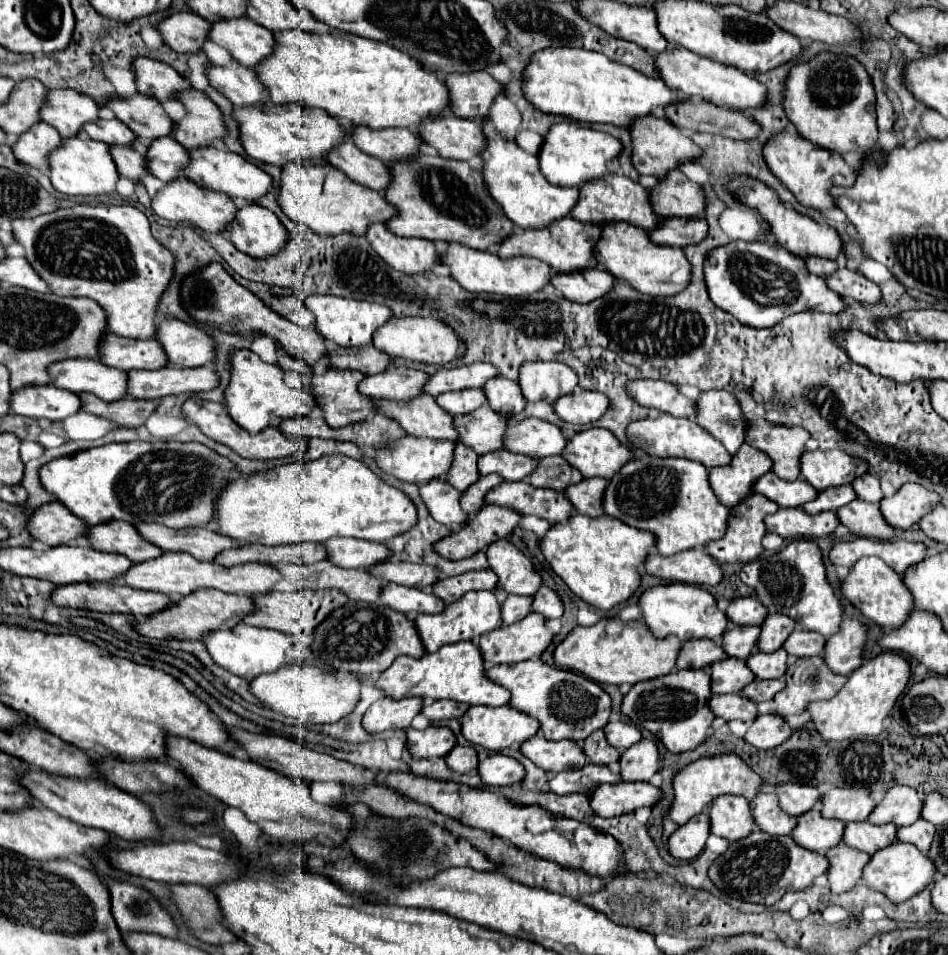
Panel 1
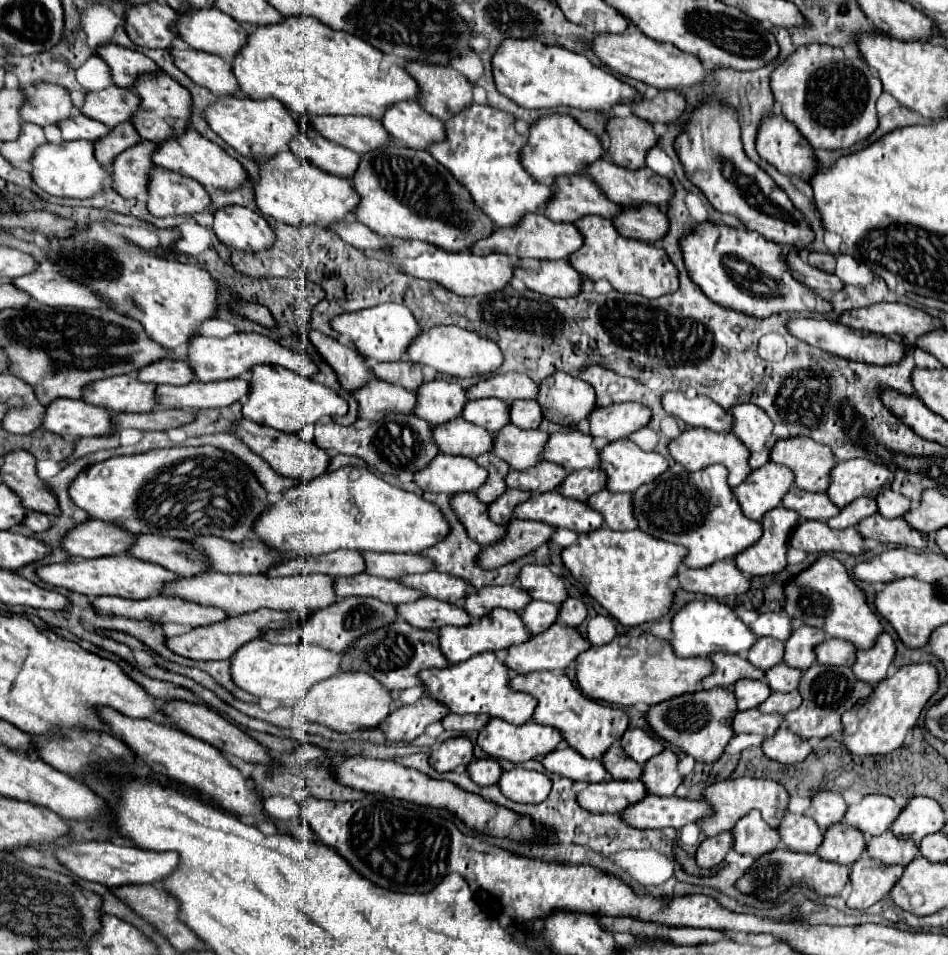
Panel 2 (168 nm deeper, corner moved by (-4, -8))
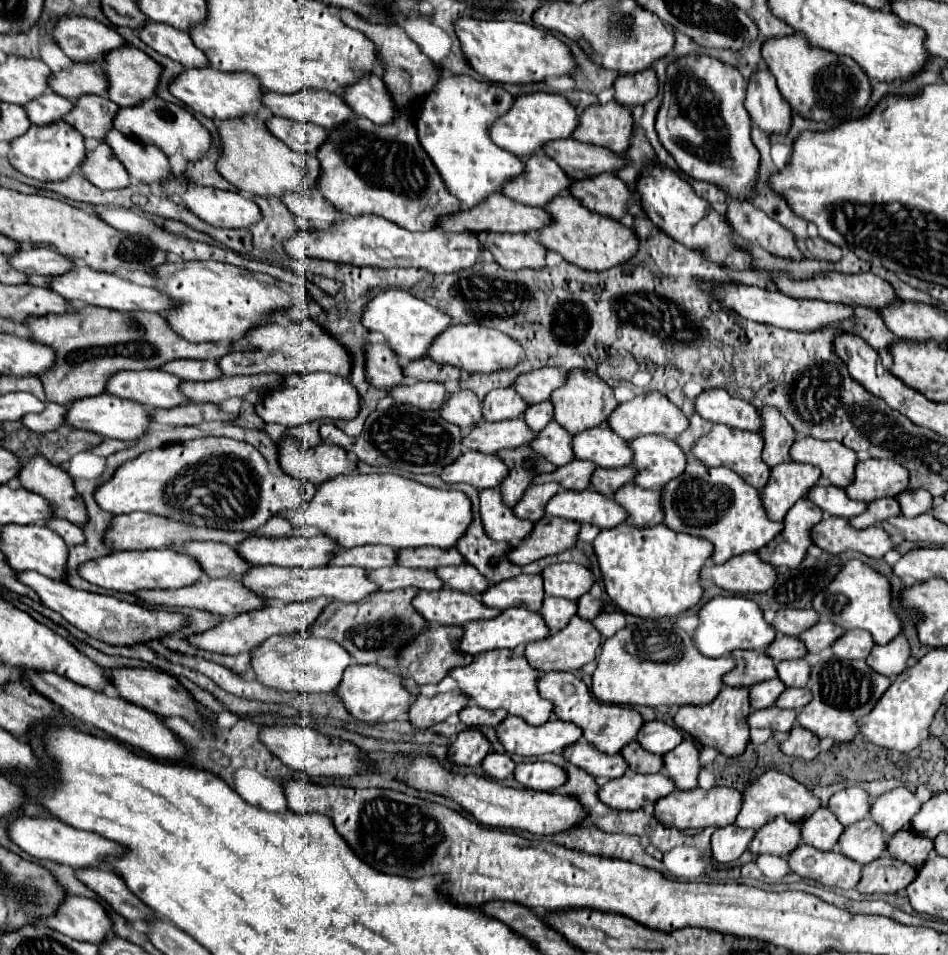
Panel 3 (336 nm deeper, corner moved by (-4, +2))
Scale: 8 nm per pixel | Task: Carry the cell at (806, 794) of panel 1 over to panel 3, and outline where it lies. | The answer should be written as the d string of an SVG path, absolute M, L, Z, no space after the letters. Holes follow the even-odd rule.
M848 787L830 797L828 809L846 827L846 825L852 825L852 823L868 817L870 795L860 787Z

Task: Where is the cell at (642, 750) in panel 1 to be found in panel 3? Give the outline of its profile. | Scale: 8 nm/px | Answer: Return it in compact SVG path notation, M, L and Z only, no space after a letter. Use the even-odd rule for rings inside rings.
M682 741L676 749L668 751L664 757L664 773L674 781L678 789L694 789L696 777L702 769L698 761L698 747L692 741Z

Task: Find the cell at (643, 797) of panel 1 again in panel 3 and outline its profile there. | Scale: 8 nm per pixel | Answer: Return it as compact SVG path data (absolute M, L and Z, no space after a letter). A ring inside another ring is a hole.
M712 787L708 791L704 789L690 789L690 791L672 791L664 799L658 799L654 805L654 817L664 827L676 827L676 829L704 829L704 827L724 827L732 825L732 819L736 819L740 811L740 791L728 789L728 787Z

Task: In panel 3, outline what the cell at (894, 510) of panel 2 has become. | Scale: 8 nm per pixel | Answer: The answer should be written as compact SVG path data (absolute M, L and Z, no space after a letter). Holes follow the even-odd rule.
M906 489L900 495L896 495L896 501L900 503L904 517L916 517L932 507L932 497L924 489Z

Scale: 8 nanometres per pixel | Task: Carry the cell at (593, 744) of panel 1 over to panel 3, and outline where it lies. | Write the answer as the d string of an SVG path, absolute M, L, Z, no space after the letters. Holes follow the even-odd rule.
M636 741L622 747L620 755L626 759L630 771L634 773L658 773L662 769L662 757L644 751Z

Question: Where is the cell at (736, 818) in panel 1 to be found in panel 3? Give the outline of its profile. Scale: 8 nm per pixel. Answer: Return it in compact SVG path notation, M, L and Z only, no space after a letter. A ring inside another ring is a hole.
M778 815L756 831L750 841L750 851L754 855L770 853L786 857L792 849L796 849L796 845L800 845L800 825L788 823L782 815Z

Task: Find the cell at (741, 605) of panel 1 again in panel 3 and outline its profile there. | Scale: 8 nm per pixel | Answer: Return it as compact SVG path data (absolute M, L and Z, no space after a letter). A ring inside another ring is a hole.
M780 609L772 621L772 627L782 635L798 637L802 631L812 627L818 621L816 611L812 609Z

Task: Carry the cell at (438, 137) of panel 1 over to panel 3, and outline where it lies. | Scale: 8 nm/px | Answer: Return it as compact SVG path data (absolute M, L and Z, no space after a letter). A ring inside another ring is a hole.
M368 75L364 83L356 83L356 87L344 95L344 101L360 117L366 117L376 125L392 123L396 119L396 105L382 75Z

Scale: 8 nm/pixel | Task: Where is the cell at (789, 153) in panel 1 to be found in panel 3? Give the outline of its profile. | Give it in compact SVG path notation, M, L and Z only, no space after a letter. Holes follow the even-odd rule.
M762 67L748 81L746 111L768 135L788 135L792 127L792 107L776 87L772 73Z

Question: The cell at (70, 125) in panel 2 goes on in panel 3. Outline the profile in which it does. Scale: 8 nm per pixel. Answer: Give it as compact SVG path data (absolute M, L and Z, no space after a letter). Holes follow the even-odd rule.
M48 93L44 99L36 99L36 103L28 103L28 117L34 125L52 125L64 119L66 113L74 109L74 103L64 99L62 95Z

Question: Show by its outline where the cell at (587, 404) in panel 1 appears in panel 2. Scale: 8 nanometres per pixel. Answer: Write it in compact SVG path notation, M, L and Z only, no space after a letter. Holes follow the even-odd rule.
M614 403L608 407L596 407L590 415L590 433L604 437L606 441L626 439L634 431L646 427L652 419L648 407L640 403Z

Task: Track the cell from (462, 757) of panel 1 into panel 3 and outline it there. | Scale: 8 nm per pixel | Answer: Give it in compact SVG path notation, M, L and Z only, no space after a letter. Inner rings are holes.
M490 753L482 761L484 773L488 773L496 781L502 781L502 779L510 777L514 767L516 767L516 763L510 759L508 753Z

